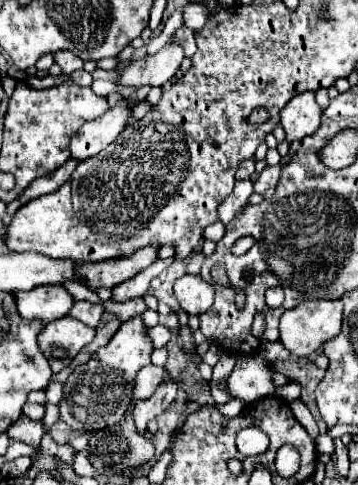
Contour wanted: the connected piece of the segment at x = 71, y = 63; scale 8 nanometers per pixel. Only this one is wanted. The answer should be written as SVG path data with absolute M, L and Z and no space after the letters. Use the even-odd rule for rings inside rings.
M59 50L59 52L55 52L55 54L53 54L53 58L55 58L55 62L61 66L61 70L63 70L63 74L65 74L65 76L69 76L71 72L75 72L75 70L81 70L81 68L83 68L83 60L81 60L81 58L77 58L75 54L67 52L67 50Z

